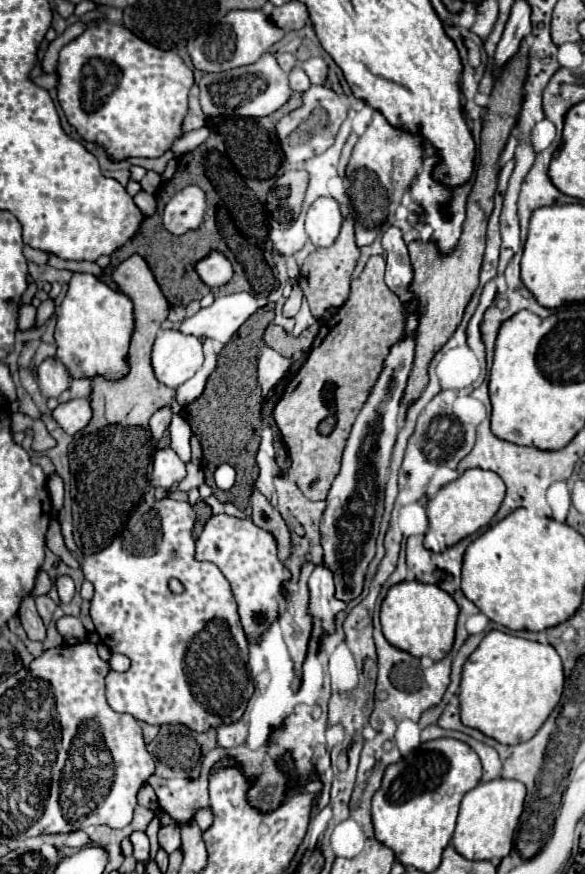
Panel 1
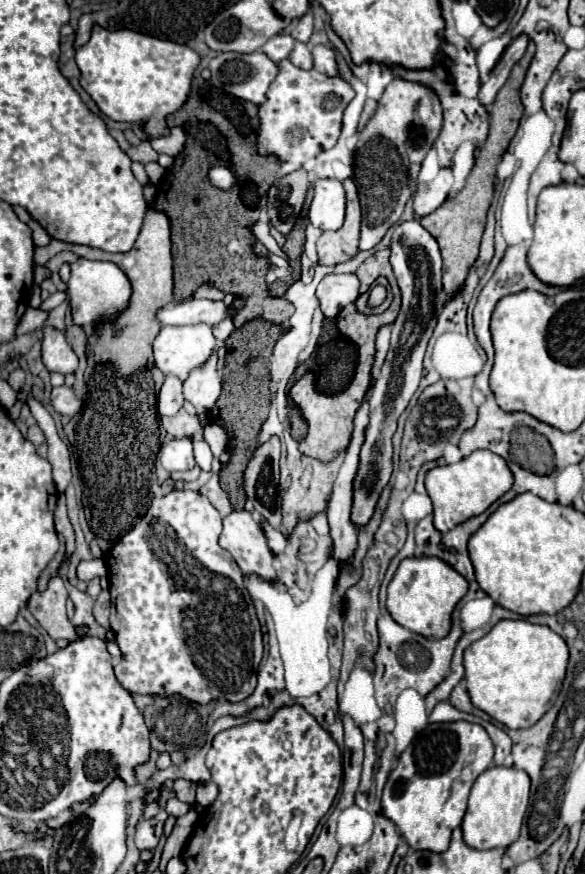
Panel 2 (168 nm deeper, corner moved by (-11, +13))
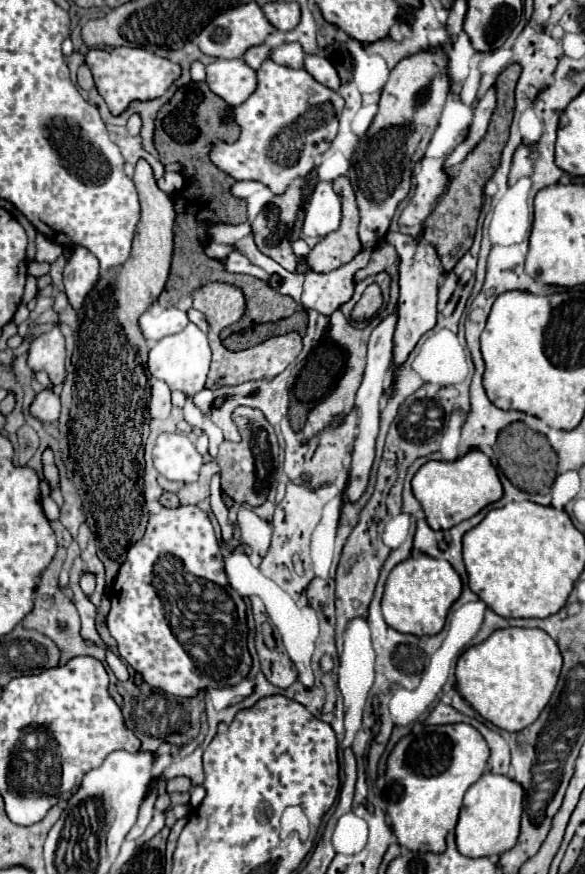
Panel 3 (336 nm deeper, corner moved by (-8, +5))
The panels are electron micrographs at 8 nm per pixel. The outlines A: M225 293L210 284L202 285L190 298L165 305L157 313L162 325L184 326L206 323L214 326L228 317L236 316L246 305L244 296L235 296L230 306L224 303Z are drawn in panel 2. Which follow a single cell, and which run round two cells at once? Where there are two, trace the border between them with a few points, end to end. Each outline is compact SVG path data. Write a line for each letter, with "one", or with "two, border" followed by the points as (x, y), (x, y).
A: two, border (193, 296), (196, 298), (222, 300)

